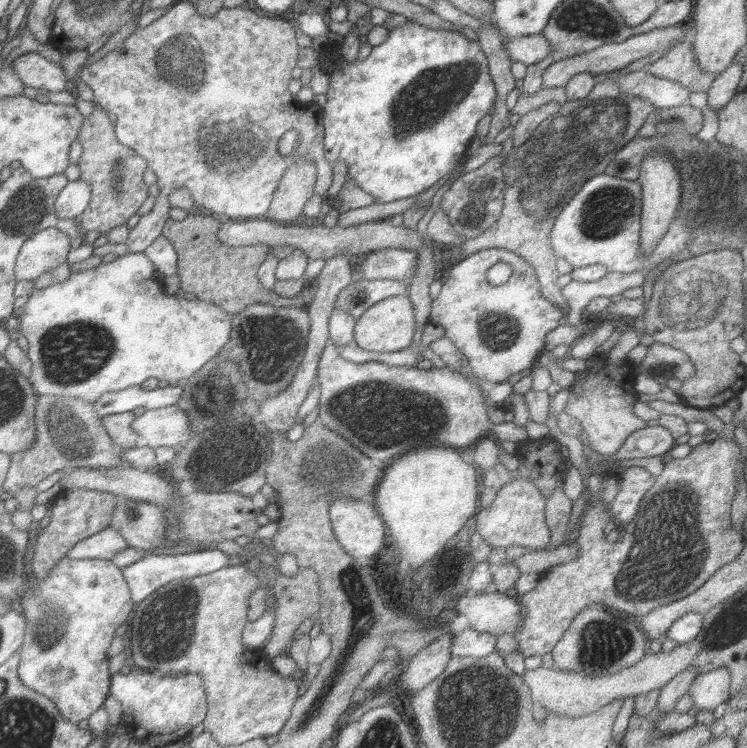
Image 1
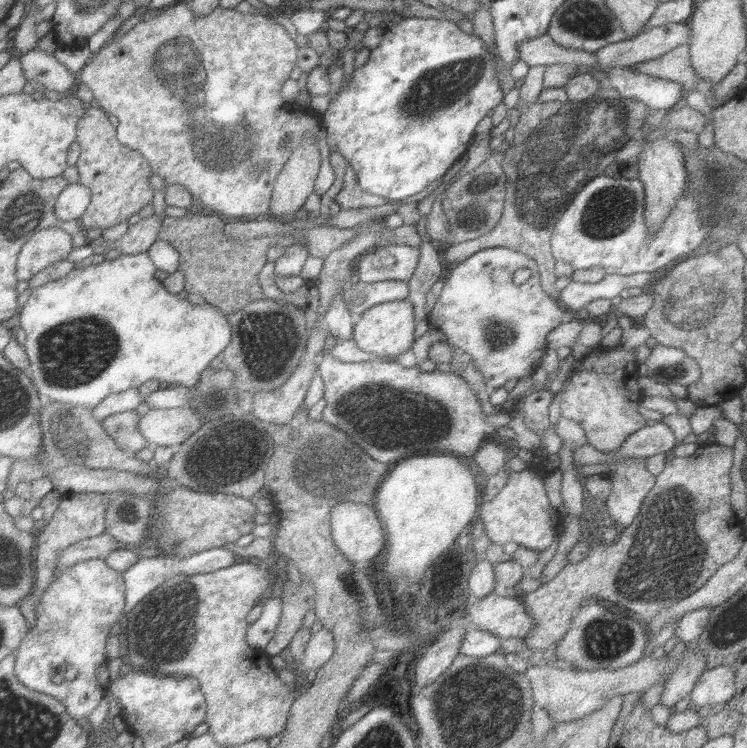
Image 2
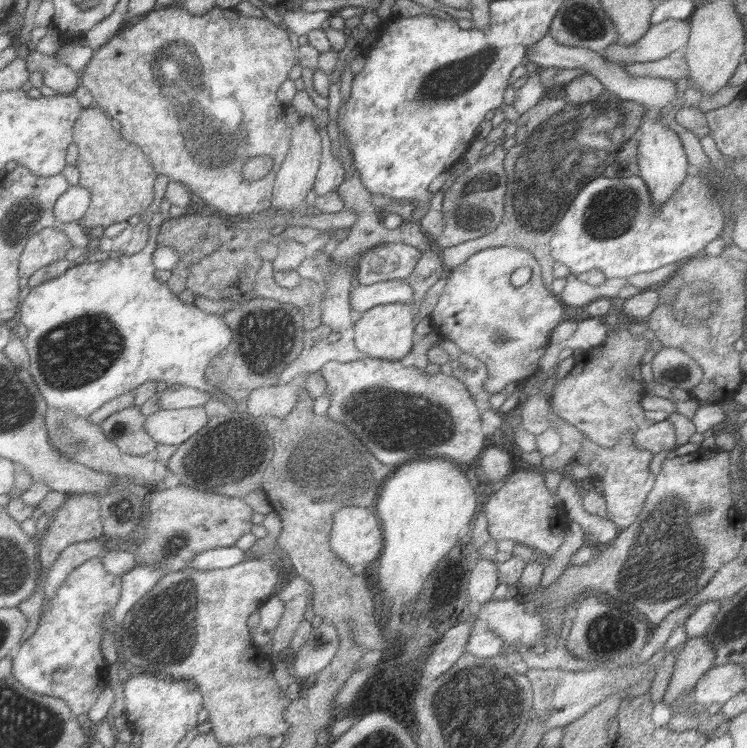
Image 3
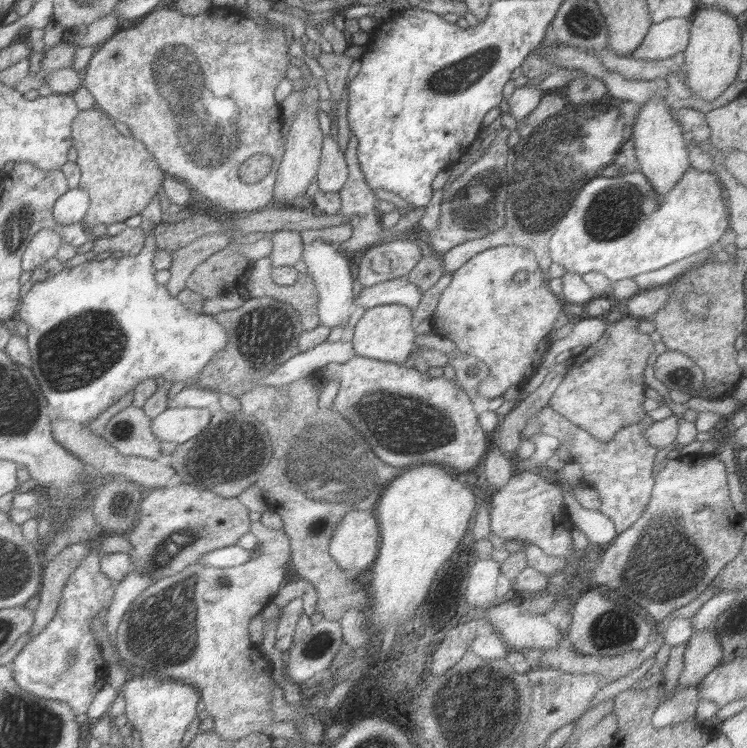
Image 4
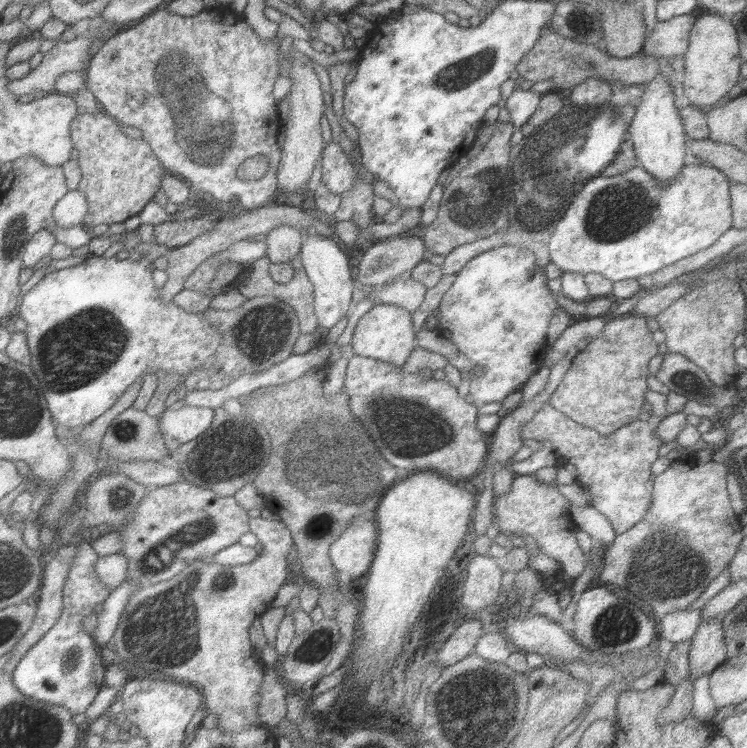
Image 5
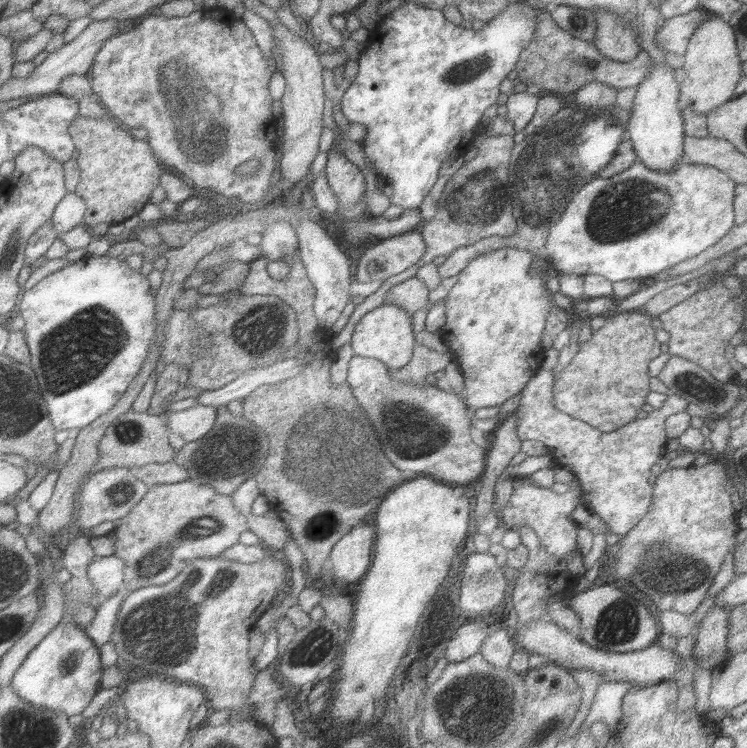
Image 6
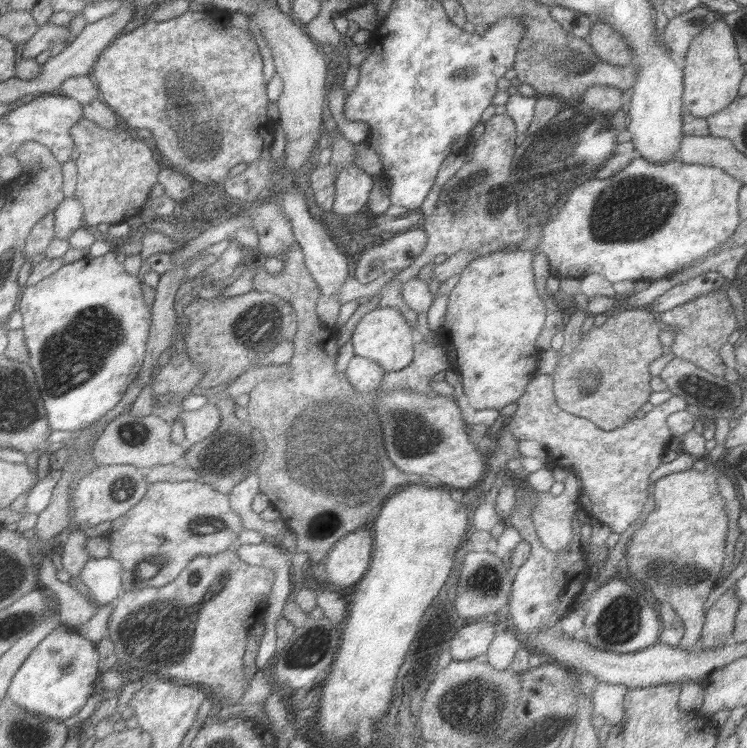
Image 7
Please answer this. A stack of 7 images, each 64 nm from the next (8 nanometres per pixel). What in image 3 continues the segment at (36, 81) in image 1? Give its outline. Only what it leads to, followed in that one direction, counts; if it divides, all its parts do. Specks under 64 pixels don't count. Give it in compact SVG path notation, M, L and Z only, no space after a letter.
M31 50L27 54L27 60L29 60L29 70L31 72L39 70L43 74L43 84L49 86L55 94L67 94L67 96L71 96L83 84L83 78L81 78L79 72L75 72L67 64L53 62L51 56L43 56L37 50Z

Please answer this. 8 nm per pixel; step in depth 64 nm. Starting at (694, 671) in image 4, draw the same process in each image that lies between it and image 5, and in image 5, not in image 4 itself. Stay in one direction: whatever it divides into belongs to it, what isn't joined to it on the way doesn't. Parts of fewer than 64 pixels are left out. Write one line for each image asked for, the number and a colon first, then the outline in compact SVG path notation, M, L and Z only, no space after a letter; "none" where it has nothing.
5: M721 616L703 618L695 636L689 642L691 642L691 648L689 648L691 680L697 680L701 674L711 674L719 664L727 660Z

